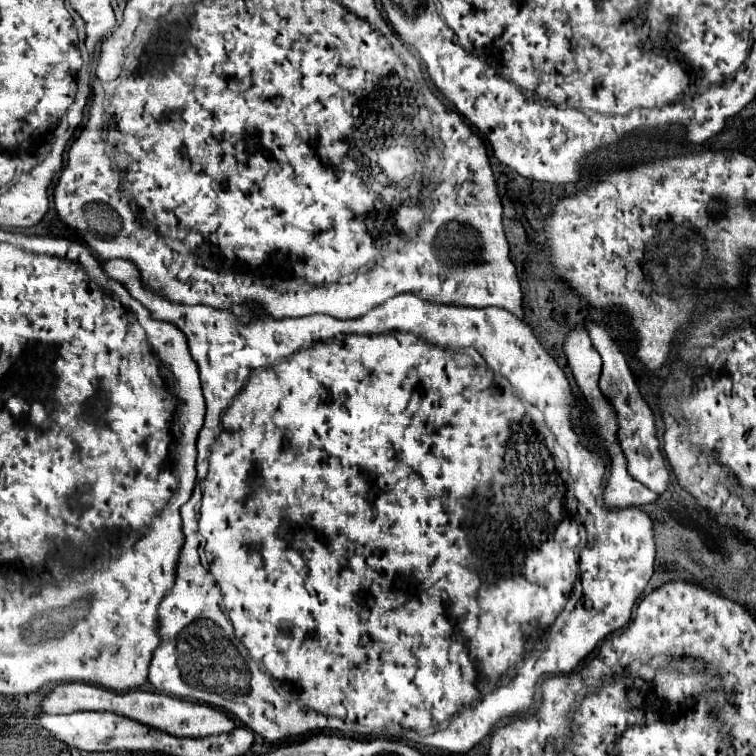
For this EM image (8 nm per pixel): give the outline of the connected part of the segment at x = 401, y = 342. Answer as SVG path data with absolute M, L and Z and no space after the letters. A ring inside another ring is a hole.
M126 259L104 261L102 269L106 271L106 275L110 275L110 279L118 279L130 291L130 295L134 295L134 299L142 301L154 319L174 323L188 337L192 357L200 369L202 391L206 399L206 419L196 443L198 483L206 477L202 481L202 493L198 487L198 499L202 497L202 505L198 503L200 507L198 531L194 531L196 519L184 523L190 535L186 537L186 543L182 547L176 583L160 603L158 615L160 615L162 645L154 651L150 663L150 675L148 675L148 681L158 691L180 699L196 699L198 703L208 703L226 713L232 713L248 729L262 735L270 743L280 741L288 735L298 735L298 733L305 735L308 734L306 731L322 730L325 727L345 731L352 725L352 734L360 734L362 739L368 737L368 740L388 739L404 743L422 743L420 745L432 745L451 754L462 754L470 751L476 743L480 743L500 719L526 711L532 705L534 685L540 677L570 673L580 663L580 659L584 659L600 641L604 641L610 633L620 631L628 625L632 607L654 573L654 559L656 559L654 523L638 507L610 509L602 503L600 479L604 479L606 473L604 459L596 449L590 449L580 441L580 435L574 431L574 423L570 419L570 411L582 409L582 405L574 397L568 379L564 377L556 361L542 349L540 341L534 337L532 329L520 319L516 319L512 313L498 307L470 309L470 307L454 307L454 305L434 305L434 303L424 303L424 299L412 293L402 293L370 309L364 317L350 319L350 321L338 321L330 315L310 315L300 319L276 321L262 315L260 319L256 317L250 325L242 325L230 311L218 311L206 305L192 305L192 307L176 305L146 291L138 267ZM578 521L582 521L582 525L588 531L588 543L582 549L582 555L580 555ZM198 535L202 535L202 543L204 543L202 557L208 559L210 571L206 571L200 563ZM178 655L186 655L186 659L218 659L218 655L226 655L230 663L238 663L238 659L246 659L246 691L224 691L222 695L222 691L202 691L202 687L194 687L194 683L186 683L186 679L182 679L182 667L178 667Z

